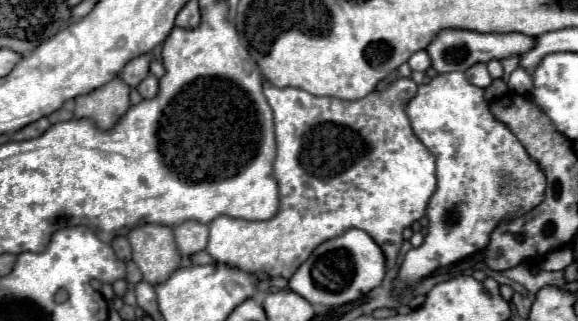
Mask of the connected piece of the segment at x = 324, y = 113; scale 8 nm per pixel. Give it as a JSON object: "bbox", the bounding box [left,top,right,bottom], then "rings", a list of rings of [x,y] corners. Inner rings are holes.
{"bbox":[206,78,436,278],"rings":[[[398,78],[388,86],[388,90],[372,92],[360,100],[320,98],[300,88],[264,88],[264,94],[274,110],[276,126],[278,154],[274,162],[274,178],[280,194],[278,214],[264,222],[248,222],[228,216],[216,218],[210,222],[206,252],[218,262],[238,266],[252,274],[290,278],[290,274],[294,274],[294,270],[314,252],[316,246],[344,234],[346,230],[360,228],[374,238],[384,252],[386,268],[392,268],[404,244],[402,232],[424,216],[426,204],[436,190],[436,160],[414,136],[404,112],[404,106],[416,94],[416,88],[418,86],[412,78]]]}

